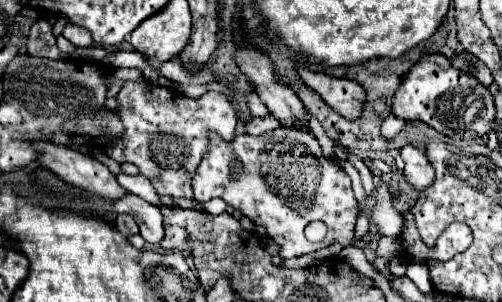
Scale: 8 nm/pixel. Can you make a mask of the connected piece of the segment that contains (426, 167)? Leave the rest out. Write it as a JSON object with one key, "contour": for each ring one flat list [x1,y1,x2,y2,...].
{"contour":[[404,146,400,150,406,168,404,168,404,176,406,182,414,188,414,190,424,190,434,182,434,168,428,164,428,158,424,156,422,150,412,148,412,146]]}

